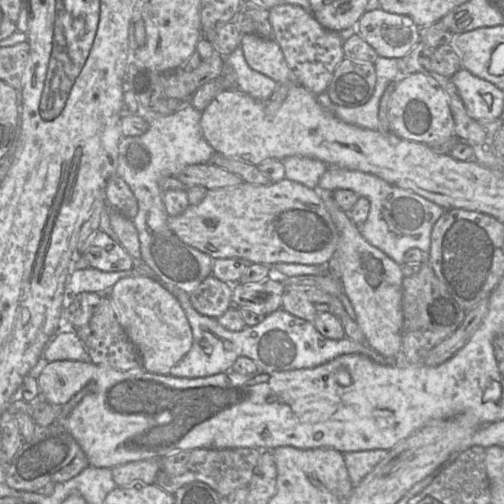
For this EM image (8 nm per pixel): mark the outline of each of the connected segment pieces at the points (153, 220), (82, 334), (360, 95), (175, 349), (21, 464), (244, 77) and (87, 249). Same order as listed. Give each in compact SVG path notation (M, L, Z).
M190 104L173 114L155 117L148 123L147 131L140 136L122 137L116 170L116 175L128 184L138 203L138 213L132 222L138 232L141 260L162 280L188 294L193 293L211 275L213 258L183 243L170 229L159 181L176 177L189 165L210 163L215 150L203 137L200 119L201 111Z
M82 292L75 295L73 302L68 307L70 310L70 324L81 340L86 340L90 335L89 322L102 298L97 293Z
M345 57L336 67L323 95L334 104L356 107L371 98L376 82L374 63Z
M146 276L121 278L109 290L115 316L141 357L141 368L155 374L170 374L171 368L191 349L191 326L179 301Z
M62 423L37 428L18 448L10 462L3 467L3 481L14 490L39 492L47 483L65 482L77 476L89 461L80 445Z
M240 45L226 57L226 65L233 72L235 87L258 101L269 100L278 87L274 80L250 68Z
M99 229L88 236L80 252L90 267L104 272L131 270L136 263L119 241Z

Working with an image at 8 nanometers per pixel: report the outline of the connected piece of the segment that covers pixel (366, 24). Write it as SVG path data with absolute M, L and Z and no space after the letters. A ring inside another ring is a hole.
M381 8L365 11L355 26L355 33L386 58L405 56L420 41L419 31L410 17Z

